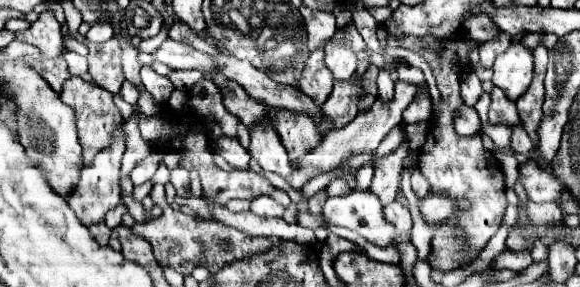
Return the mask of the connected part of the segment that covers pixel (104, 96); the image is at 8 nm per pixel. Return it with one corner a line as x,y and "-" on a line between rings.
71,77
65,81
63,91
61,91
61,101
67,103
75,111
79,143
83,147
83,163
89,165
101,149
109,147
109,139
113,139
113,129
121,125
121,113
117,105
113,103
113,95
109,95
109,91
97,85
91,85
83,81
81,77

